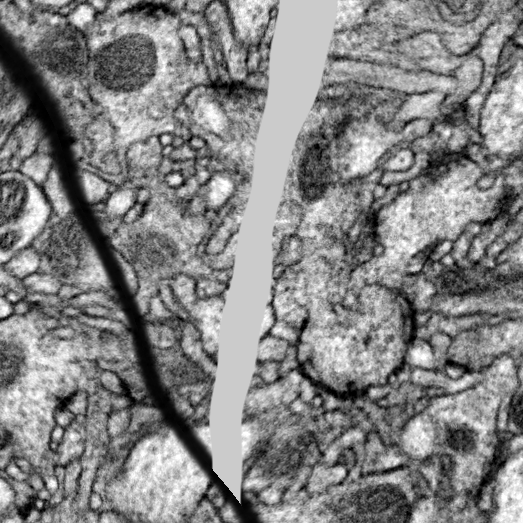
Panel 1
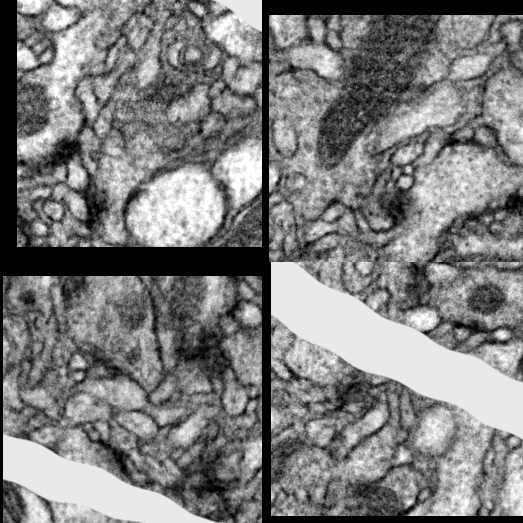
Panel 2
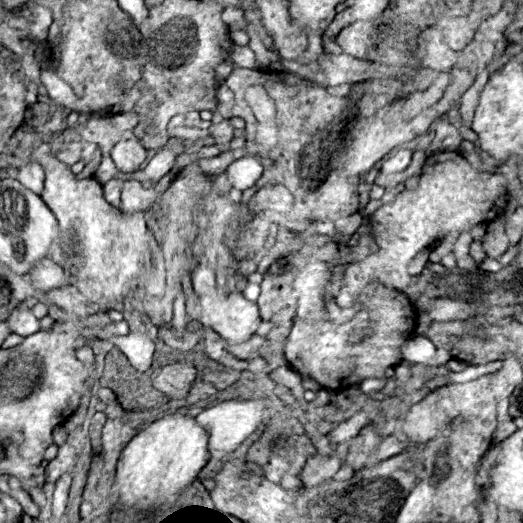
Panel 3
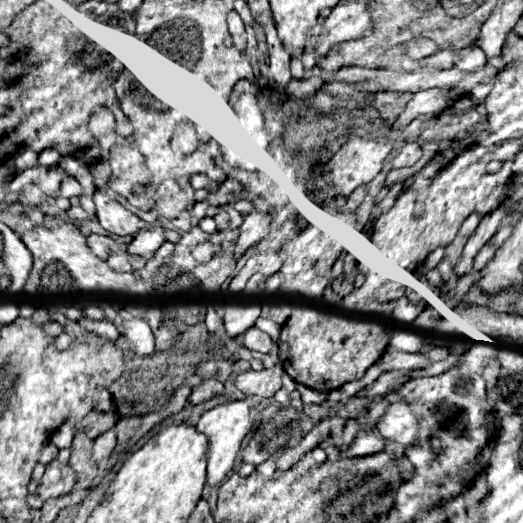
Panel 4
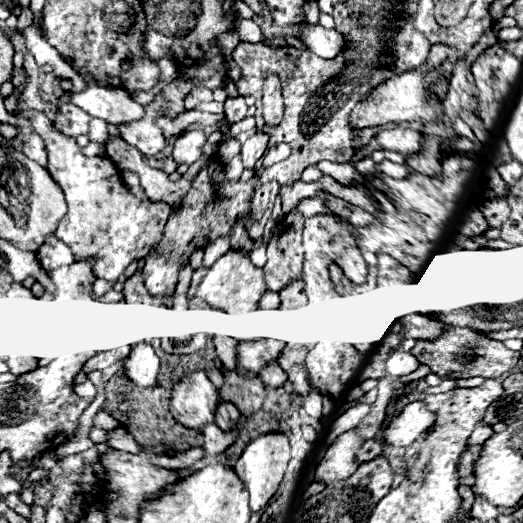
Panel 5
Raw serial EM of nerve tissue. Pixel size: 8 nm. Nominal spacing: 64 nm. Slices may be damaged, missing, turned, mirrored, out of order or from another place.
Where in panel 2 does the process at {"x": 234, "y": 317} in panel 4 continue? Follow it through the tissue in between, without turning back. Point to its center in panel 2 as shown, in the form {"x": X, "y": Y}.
{"x": 233, "y": 32}

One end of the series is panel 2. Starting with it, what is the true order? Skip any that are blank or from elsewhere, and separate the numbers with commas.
2, 5, 3, 1, 4

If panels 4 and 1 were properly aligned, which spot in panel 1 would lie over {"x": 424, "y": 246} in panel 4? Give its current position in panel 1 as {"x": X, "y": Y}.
{"x": 430, "y": 239}

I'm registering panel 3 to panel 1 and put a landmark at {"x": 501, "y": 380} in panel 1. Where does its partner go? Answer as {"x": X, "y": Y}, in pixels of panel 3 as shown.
{"x": 506, "y": 374}

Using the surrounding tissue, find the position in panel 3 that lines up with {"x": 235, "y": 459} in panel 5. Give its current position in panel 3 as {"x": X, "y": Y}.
{"x": 198, "y": 410}

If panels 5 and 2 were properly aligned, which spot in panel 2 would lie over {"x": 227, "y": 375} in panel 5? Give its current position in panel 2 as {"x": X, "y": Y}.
{"x": 226, "y": 96}

